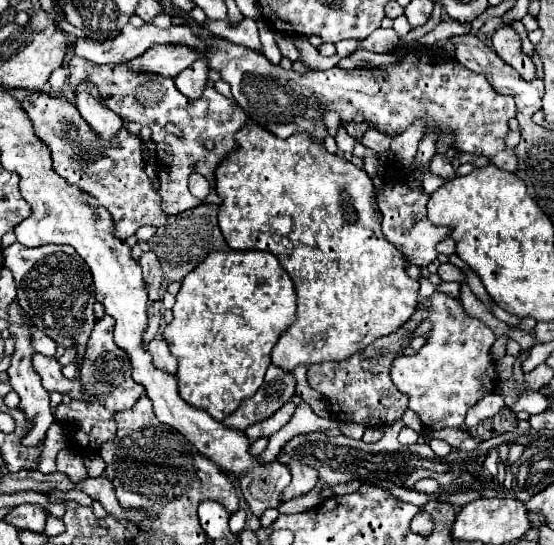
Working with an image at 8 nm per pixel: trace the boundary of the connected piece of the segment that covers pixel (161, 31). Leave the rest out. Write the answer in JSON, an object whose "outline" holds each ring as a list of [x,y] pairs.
{"outline":[[[127,24],[123,28],[123,32],[113,38],[113,40],[107,40],[107,42],[95,42],[95,40],[77,40],[73,44],[73,52],[81,58],[87,58],[95,64],[121,64],[121,62],[127,62],[127,60],[133,60],[141,54],[145,54],[149,48],[157,46],[157,44],[173,44],[173,46],[189,46],[193,50],[199,50],[199,52],[207,52],[207,44],[205,40],[201,38],[201,34],[195,34],[189,26],[169,26],[169,28],[157,28],[157,26],[151,26],[151,24],[143,24],[141,28],[135,28],[131,24]]]}

